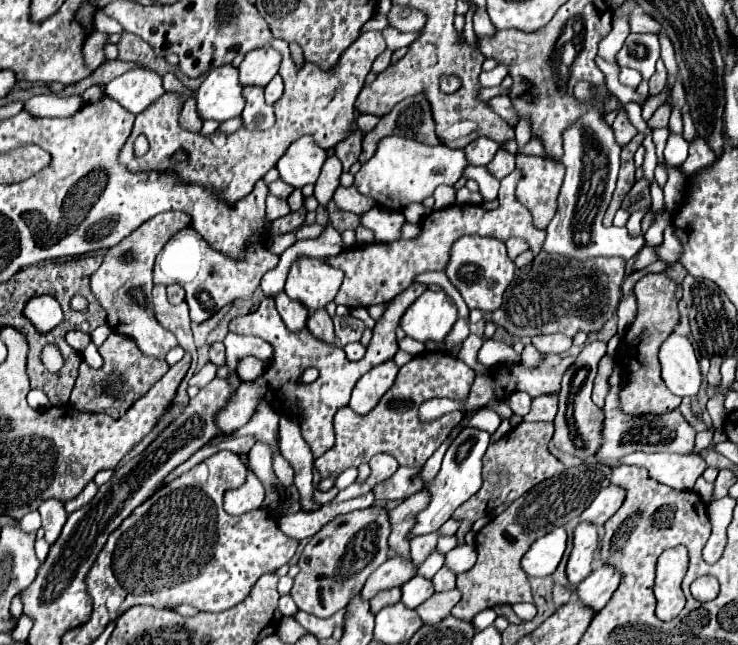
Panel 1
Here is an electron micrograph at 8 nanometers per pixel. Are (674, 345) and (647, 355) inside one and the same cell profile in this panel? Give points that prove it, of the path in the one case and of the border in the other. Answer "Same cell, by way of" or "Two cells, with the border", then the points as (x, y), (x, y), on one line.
Two cells, with the border (674, 331), (661, 344), (658, 359), (660, 371), (667, 388), (673, 394), (682, 397)

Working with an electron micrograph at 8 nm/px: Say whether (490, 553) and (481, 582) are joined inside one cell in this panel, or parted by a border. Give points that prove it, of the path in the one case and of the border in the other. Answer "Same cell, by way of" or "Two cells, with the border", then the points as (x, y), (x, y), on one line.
Same cell, by way of (487, 568)

